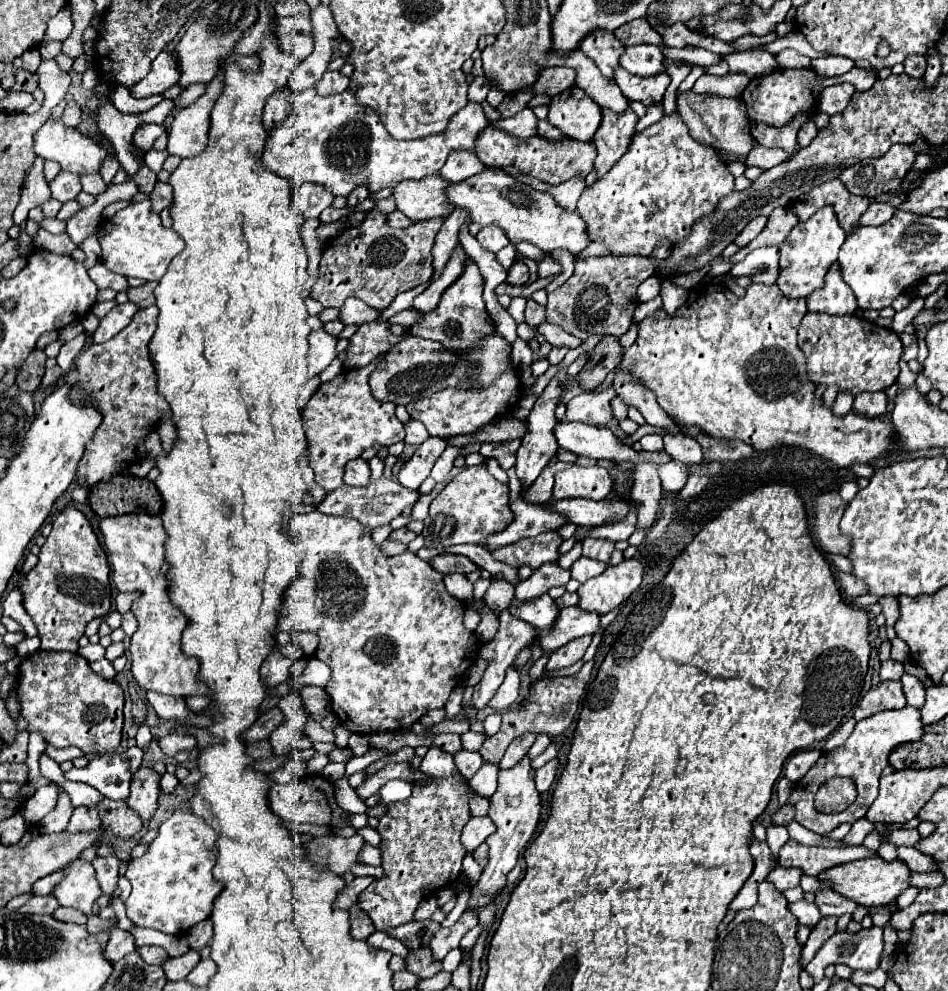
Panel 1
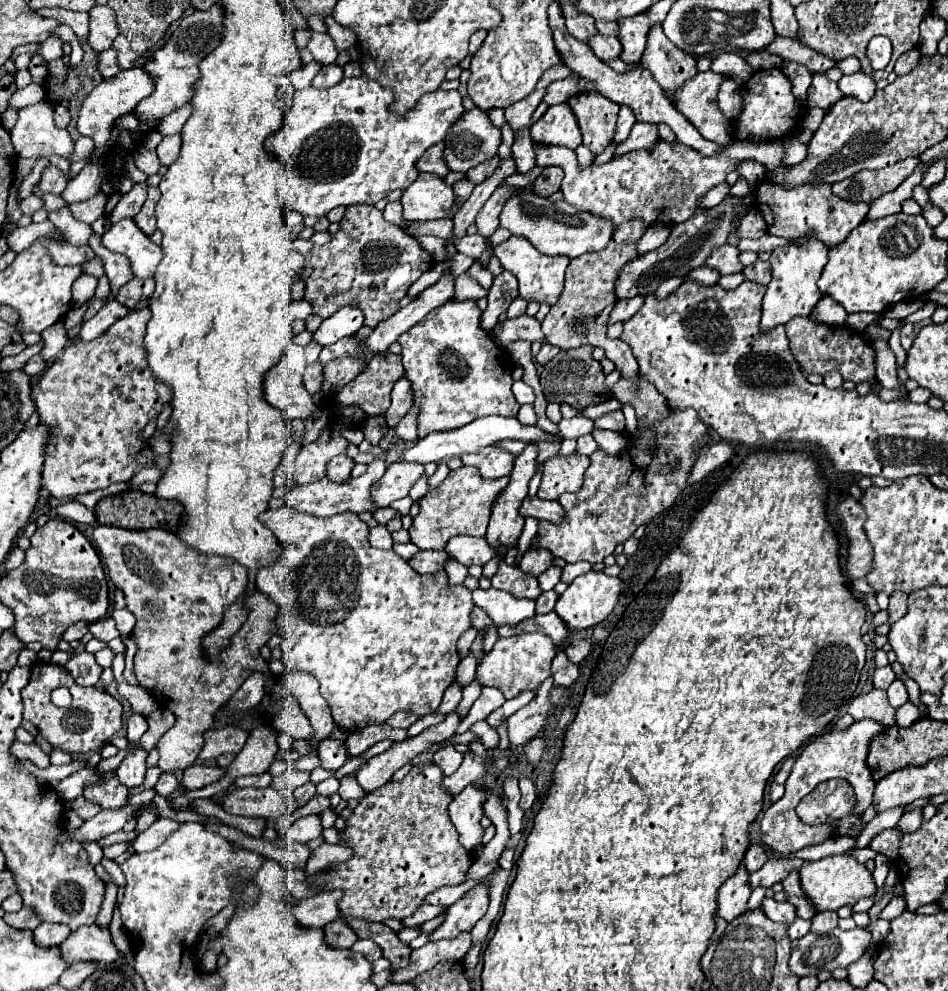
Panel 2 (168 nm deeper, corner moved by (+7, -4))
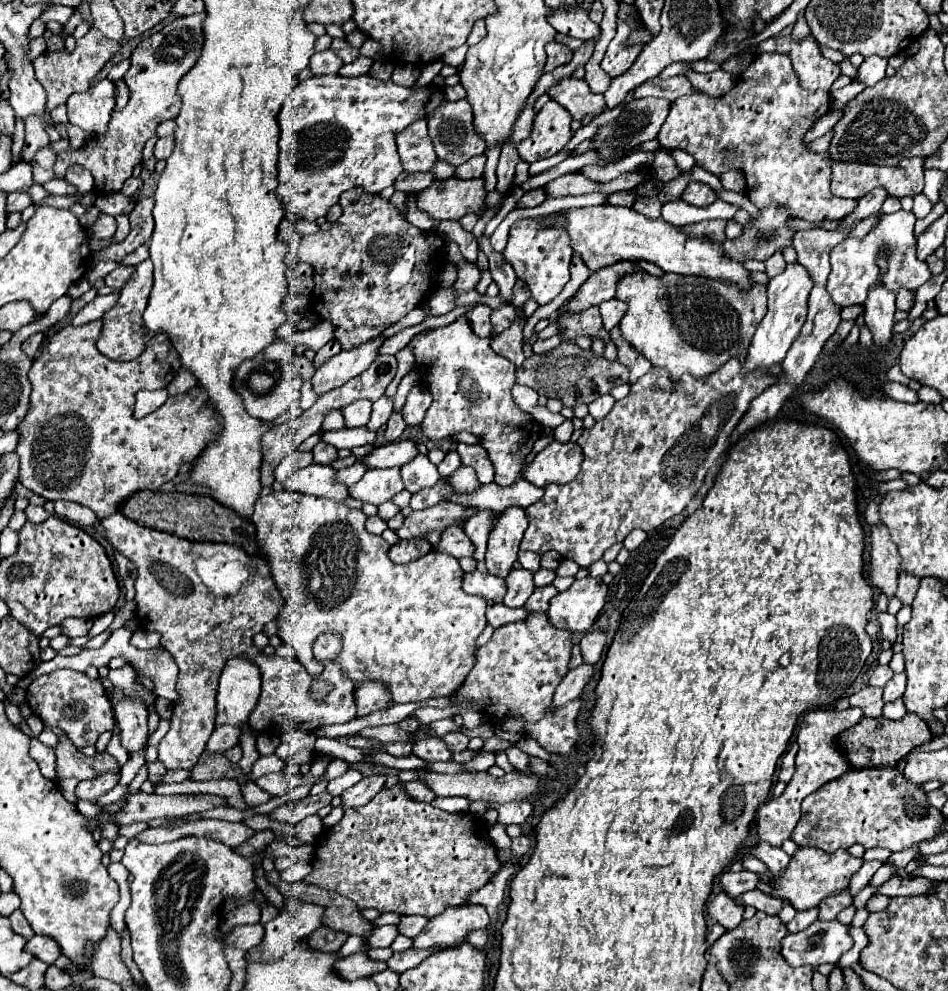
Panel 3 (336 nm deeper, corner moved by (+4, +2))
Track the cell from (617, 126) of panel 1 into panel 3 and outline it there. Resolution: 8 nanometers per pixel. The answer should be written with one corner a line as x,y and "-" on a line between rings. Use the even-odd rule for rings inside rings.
575,77
561,79
561,83
549,87
547,95
553,101
557,101
561,107
565,107
577,121
581,121
583,115
587,115
587,113
599,115
601,109
605,109
603,95
591,93
587,83
583,79
575,79

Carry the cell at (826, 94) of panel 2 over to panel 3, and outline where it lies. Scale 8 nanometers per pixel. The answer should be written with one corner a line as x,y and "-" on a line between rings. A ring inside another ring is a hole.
793,35
771,37
759,43
755,51
757,53
765,53
765,51
787,53
801,87
809,91
815,91
815,89
829,91
833,81
841,75
839,65
821,55
821,49
811,35
803,39
795,39

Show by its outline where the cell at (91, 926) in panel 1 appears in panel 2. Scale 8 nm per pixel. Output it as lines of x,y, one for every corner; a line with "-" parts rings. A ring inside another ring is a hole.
96,923
70,933
70,937
62,943
62,949
64,955
72,959
72,963
88,959
96,961
100,967
108,965
110,961
118,961
122,957
112,941
110,929
100,929

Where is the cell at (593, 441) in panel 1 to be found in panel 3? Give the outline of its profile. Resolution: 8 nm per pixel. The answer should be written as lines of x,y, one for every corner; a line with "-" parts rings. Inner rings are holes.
393,441
393,443
373,447
371,453
367,457
363,457
363,463
369,469
401,467
403,463
409,463
417,453
419,451
413,441

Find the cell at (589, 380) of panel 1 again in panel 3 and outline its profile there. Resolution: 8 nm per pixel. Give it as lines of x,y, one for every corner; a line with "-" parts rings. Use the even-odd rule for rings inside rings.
565,341
545,355
531,355
515,371
515,383
527,385
545,397
557,397
565,407
575,407
581,403
589,405
599,395
609,393
615,385
627,383
627,379
629,369
625,369
619,361
607,361
605,357
595,355
591,349
583,351
575,343

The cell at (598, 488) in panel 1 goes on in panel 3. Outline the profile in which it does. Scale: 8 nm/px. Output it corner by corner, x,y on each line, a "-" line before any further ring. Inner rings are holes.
553,441
523,469
523,479
537,487
545,487
549,483
563,485
575,479
581,469
581,461
581,447
577,443

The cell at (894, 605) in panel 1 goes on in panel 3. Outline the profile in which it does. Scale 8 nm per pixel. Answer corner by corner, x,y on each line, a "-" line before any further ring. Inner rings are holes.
899,575
899,587
897,587
897,597
903,601
903,605
911,605
917,593
921,579
913,579
913,575

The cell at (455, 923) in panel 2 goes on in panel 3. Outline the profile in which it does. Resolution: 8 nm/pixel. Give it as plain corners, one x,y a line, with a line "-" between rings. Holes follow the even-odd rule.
461,905
447,907
441,915
433,917
421,935
413,939
415,949
449,949
459,947
469,931
485,929
489,925
489,915
483,905

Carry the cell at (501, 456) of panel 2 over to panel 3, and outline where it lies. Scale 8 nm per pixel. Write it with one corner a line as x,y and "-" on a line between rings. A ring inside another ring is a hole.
459,443
457,445
457,453
461,457
461,465
469,465
475,469
477,473
477,481
479,483
491,483
493,477
495,477
495,471
493,471
493,465
485,453
485,449
481,445
465,445
465,443

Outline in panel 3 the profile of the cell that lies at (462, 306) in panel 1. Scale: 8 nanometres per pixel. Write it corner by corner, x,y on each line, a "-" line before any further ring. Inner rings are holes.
459,317
447,327
415,335
411,345
417,357
415,371
433,396
433,403
421,423
423,433
429,439
443,439
449,437
449,433
471,431
489,453
495,467
495,483
507,487
517,481
523,461
541,433
541,425
535,423
531,415
523,413
511,399
515,365
499,357
489,347
489,339
479,339
465,317

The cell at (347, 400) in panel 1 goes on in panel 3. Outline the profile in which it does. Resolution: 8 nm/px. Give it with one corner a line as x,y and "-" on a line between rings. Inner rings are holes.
293,451
291,455
287,455
287,457
277,465
277,469
275,469
275,479
281,481
281,483
285,483
285,479
287,479
293,471
297,471
297,469
301,469
301,467
307,467
307,465
311,465
311,463
313,463
311,451

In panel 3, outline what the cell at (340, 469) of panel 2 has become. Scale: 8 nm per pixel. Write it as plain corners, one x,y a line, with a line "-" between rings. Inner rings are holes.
319,441
315,447
313,447
313,461
315,463
321,463
321,465
329,465
331,461
337,459
337,449
325,441

